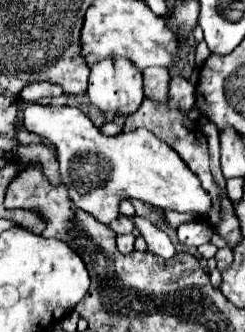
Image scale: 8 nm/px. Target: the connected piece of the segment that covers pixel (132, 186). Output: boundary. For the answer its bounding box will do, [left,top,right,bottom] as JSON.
[24,103,212,225]

